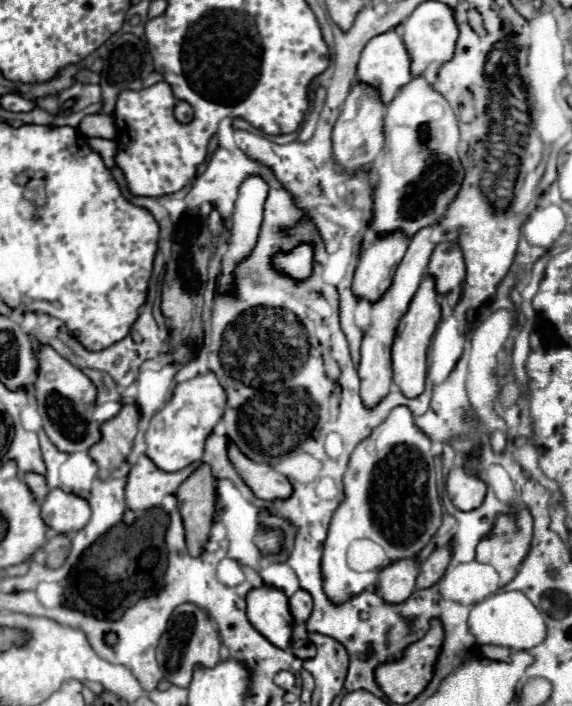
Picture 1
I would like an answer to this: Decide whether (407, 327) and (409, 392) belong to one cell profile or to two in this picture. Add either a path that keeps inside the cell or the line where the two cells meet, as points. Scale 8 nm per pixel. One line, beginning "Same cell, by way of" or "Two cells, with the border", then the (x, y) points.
Same cell, by way of (410, 360)

